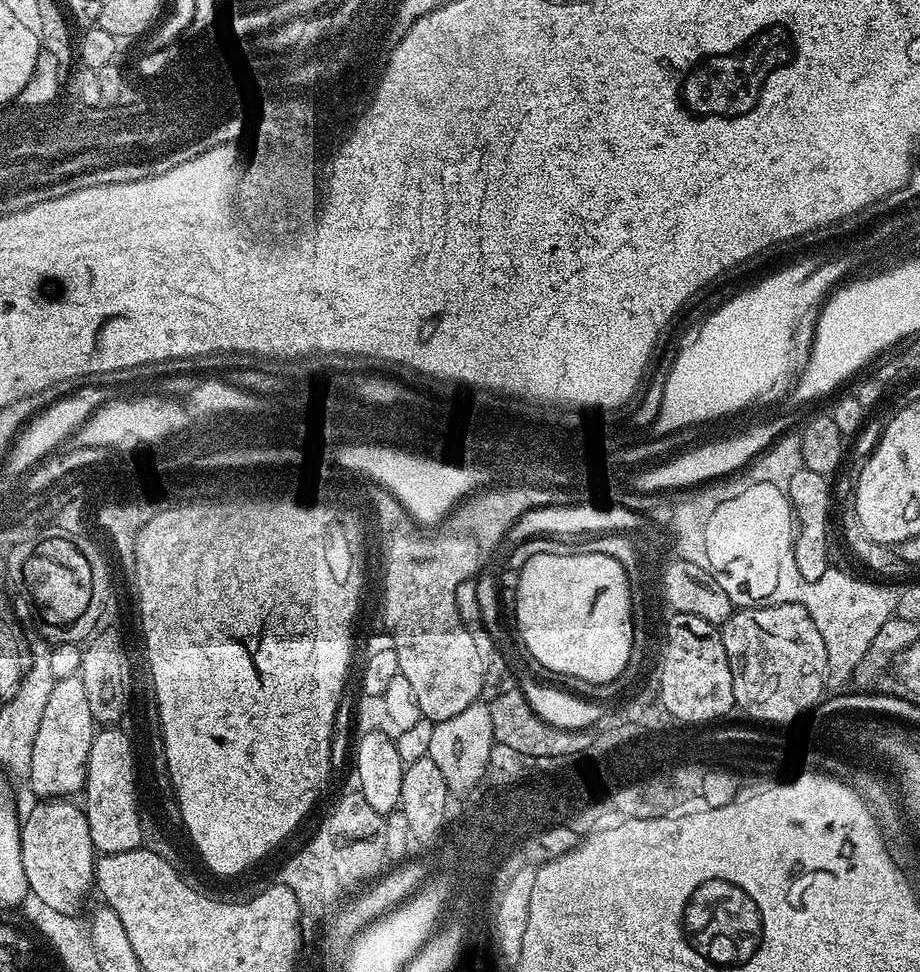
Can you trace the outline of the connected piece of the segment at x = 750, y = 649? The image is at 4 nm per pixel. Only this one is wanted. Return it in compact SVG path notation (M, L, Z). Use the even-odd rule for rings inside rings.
M775 604L774 606L753 606L733 611L732 617L720 628L722 646L726 646L726 658L730 662L734 695L739 696L741 705L750 714L750 721L757 716L773 720L787 720L793 717L799 721L807 708L815 709L825 695L828 675L826 642L818 634L818 626L810 614L797 604Z

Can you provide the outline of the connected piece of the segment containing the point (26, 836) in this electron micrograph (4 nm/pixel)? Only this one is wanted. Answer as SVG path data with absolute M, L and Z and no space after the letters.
M44 798L28 812L28 817L23 817L20 825L20 841L22 842L22 866L26 874L28 891L55 910L63 914L76 916L79 908L83 906L84 899L94 888L96 878L96 862L98 853L92 845L90 838L90 822L86 818L83 807L68 798Z

